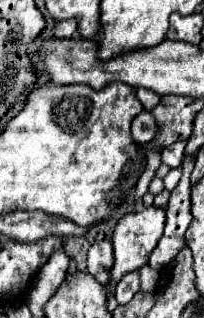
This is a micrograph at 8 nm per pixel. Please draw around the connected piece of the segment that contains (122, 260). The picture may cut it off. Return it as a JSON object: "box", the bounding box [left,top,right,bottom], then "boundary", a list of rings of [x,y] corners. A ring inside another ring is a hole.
{"box":[112,206,166,288],"boundary":[[[148,206],[144,210],[138,210],[138,212],[132,212],[132,214],[126,214],[120,218],[120,222],[116,224],[114,234],[112,234],[112,246],[114,246],[112,288],[120,280],[122,274],[138,270],[142,264],[148,262],[150,252],[156,248],[158,240],[164,234],[164,218],[166,218],[166,212],[164,212],[164,208],[158,208],[158,206]]]}

